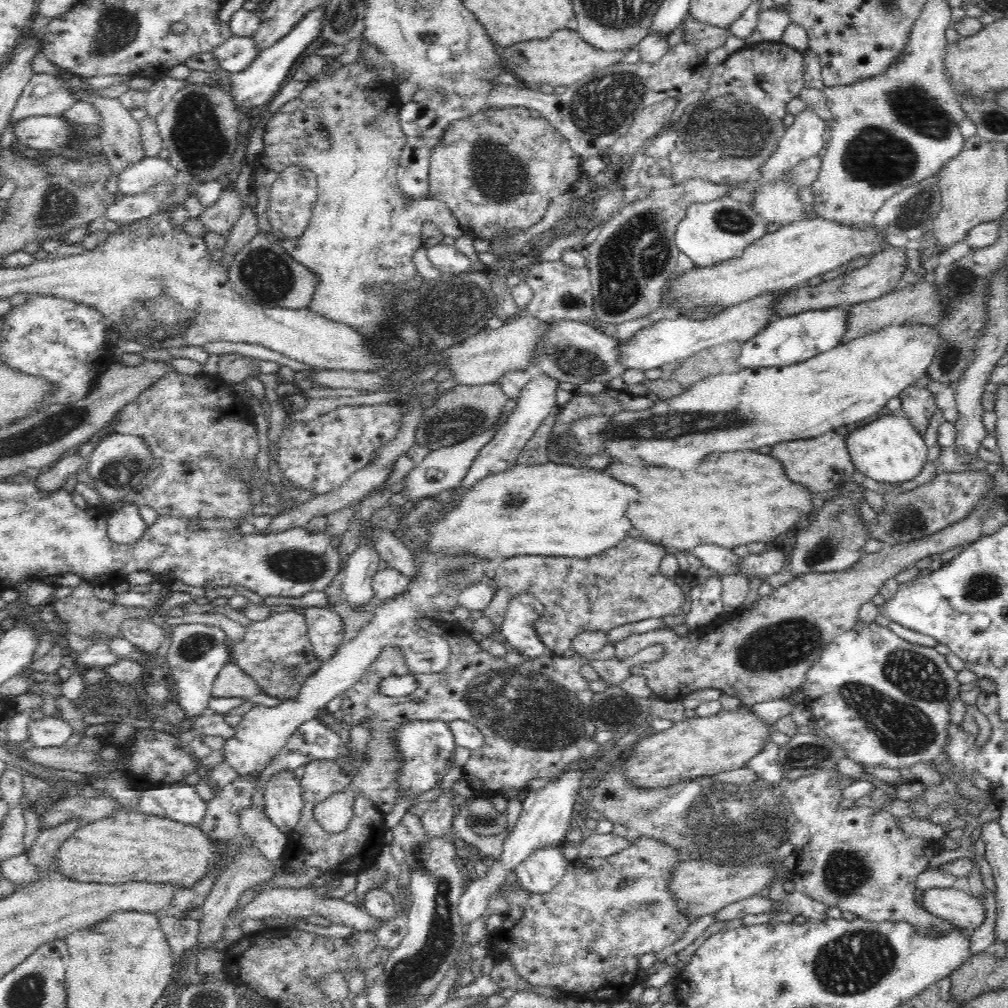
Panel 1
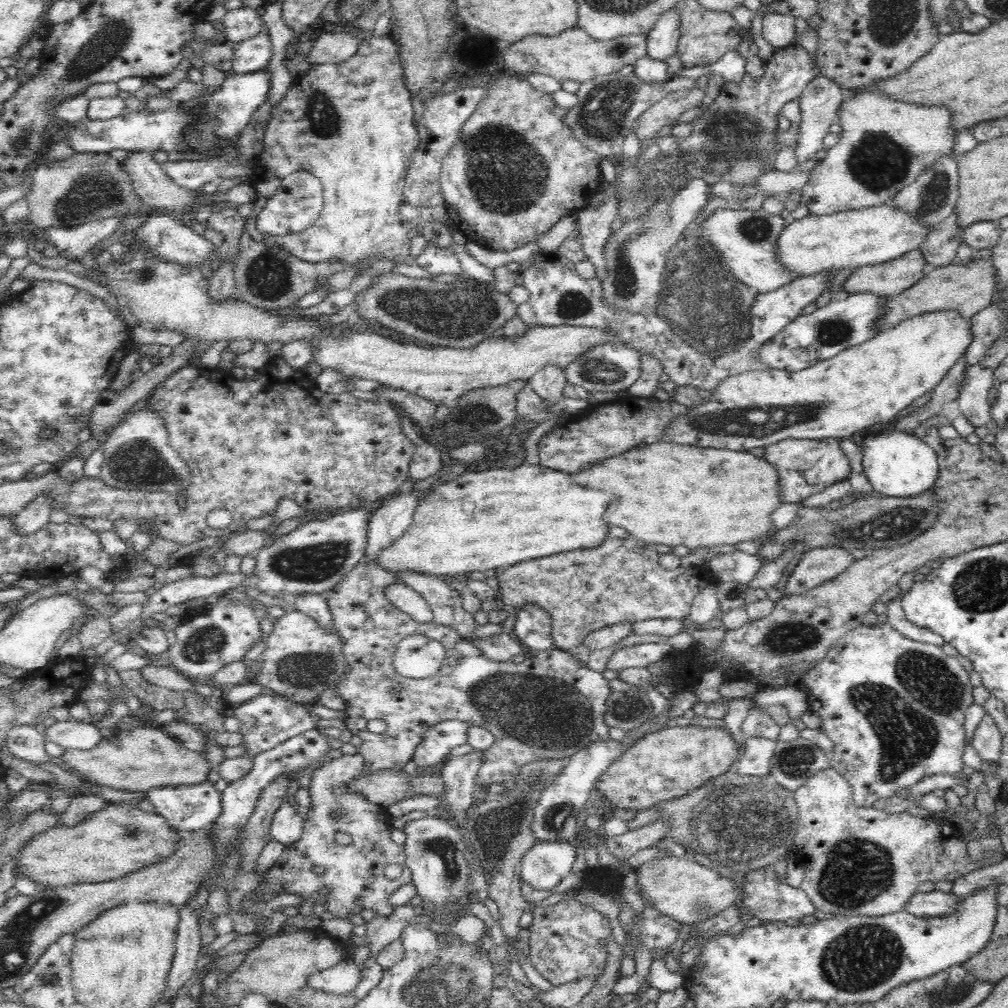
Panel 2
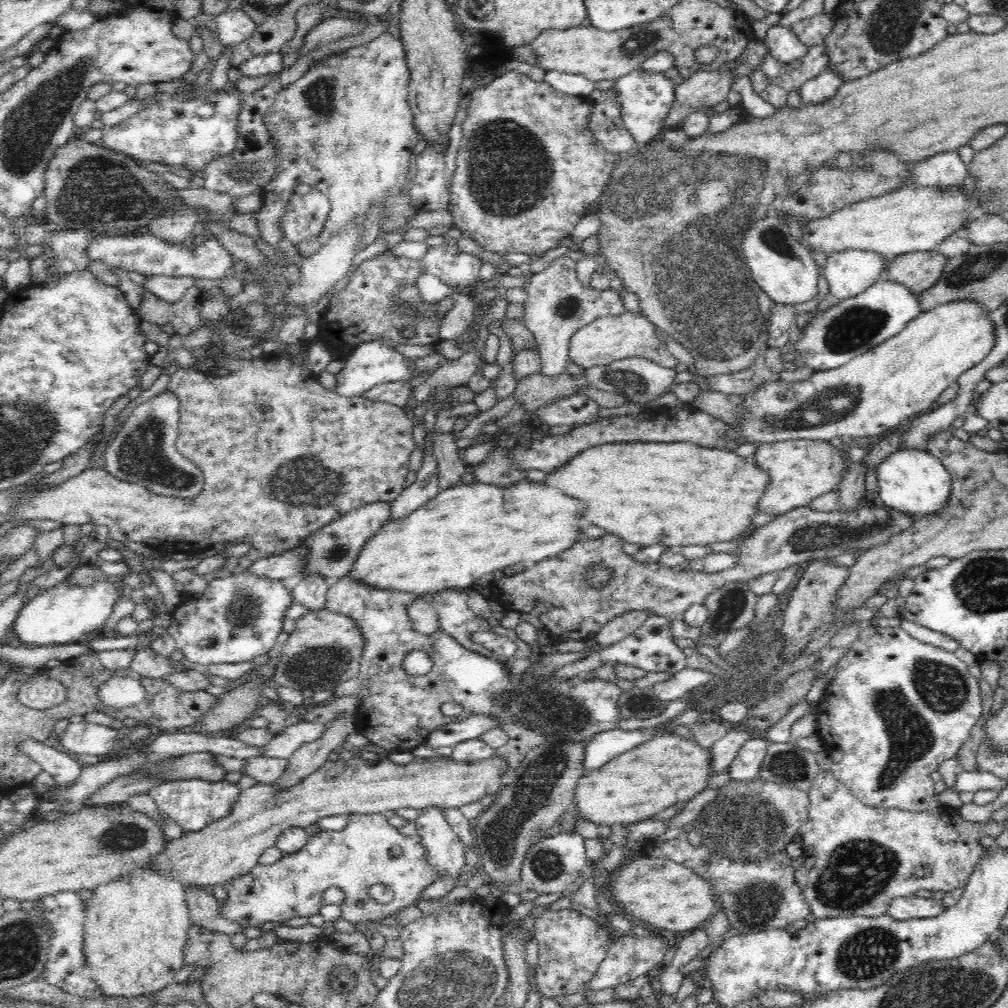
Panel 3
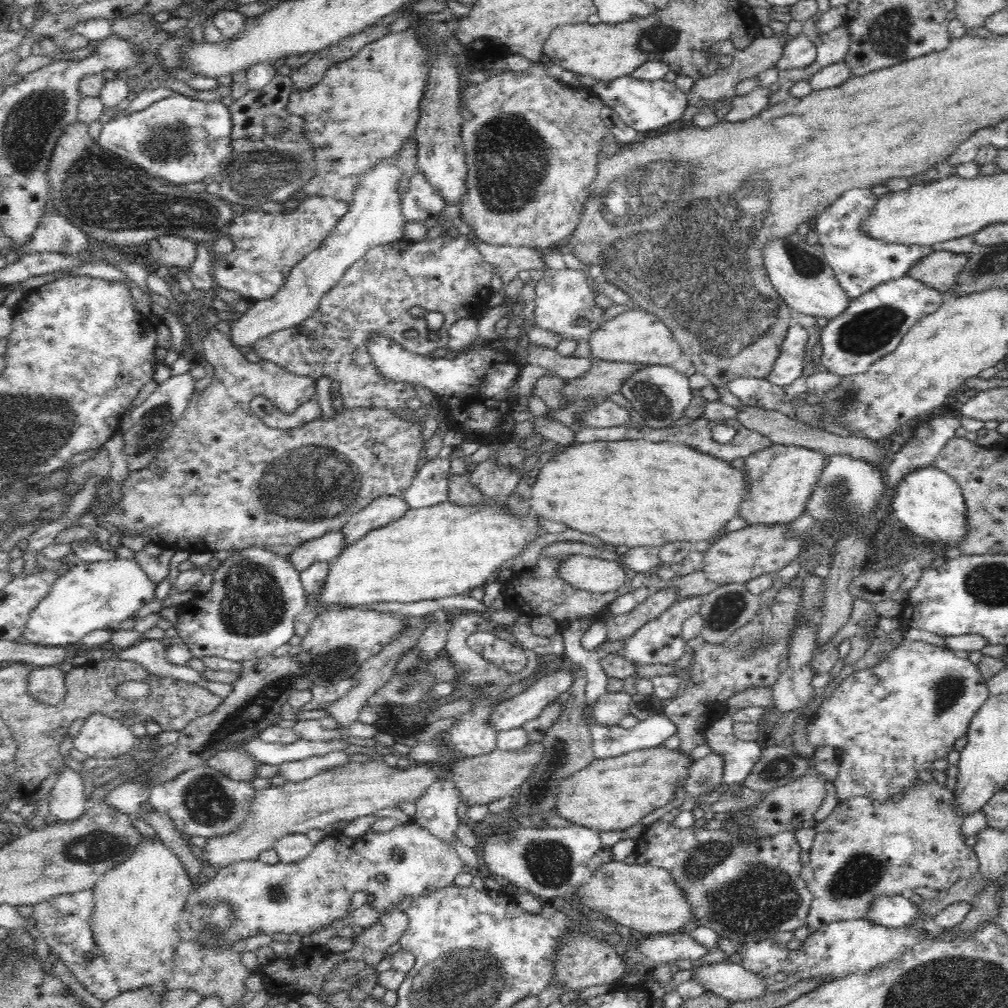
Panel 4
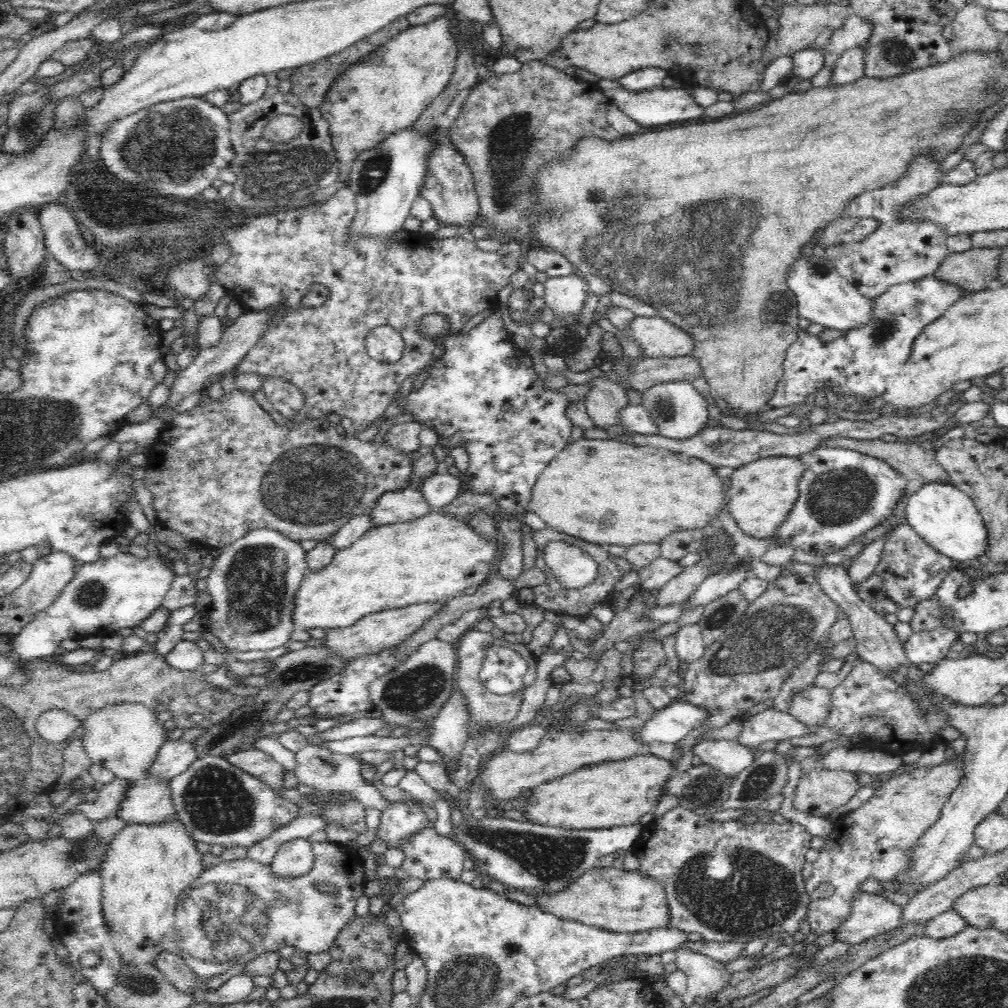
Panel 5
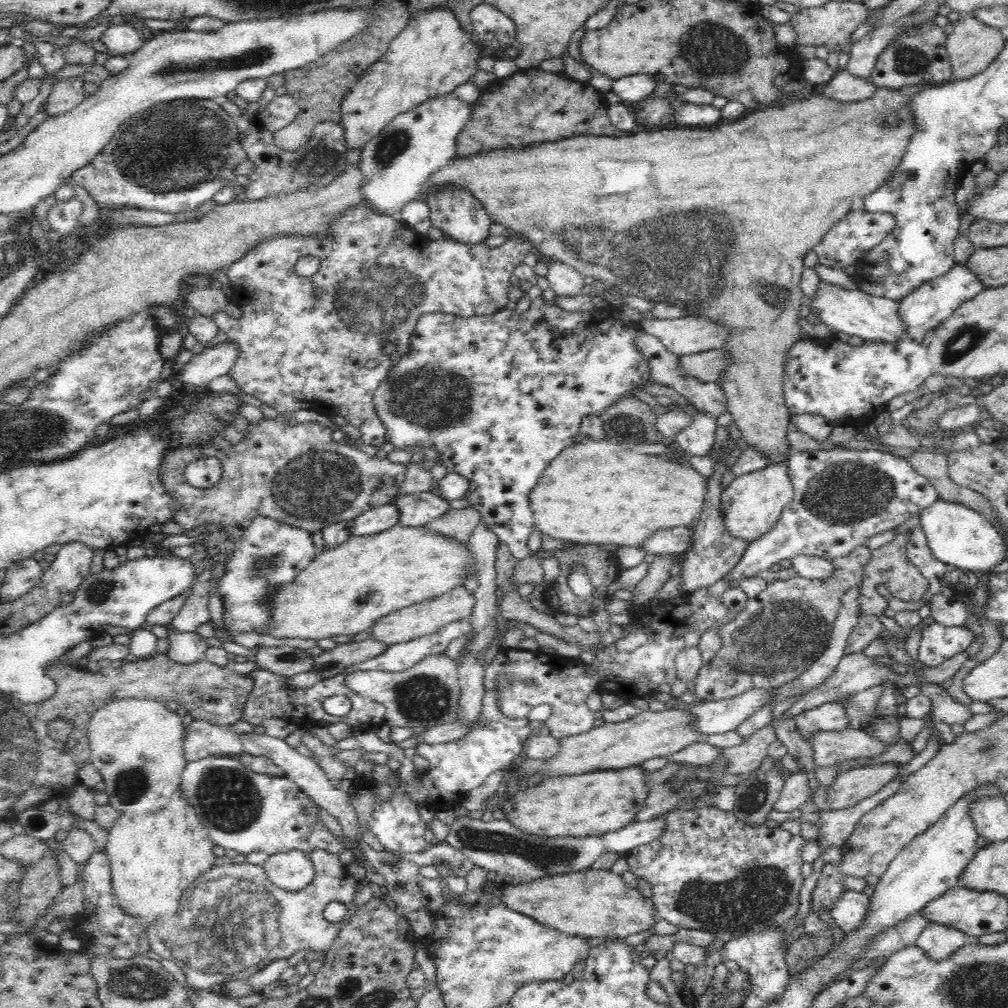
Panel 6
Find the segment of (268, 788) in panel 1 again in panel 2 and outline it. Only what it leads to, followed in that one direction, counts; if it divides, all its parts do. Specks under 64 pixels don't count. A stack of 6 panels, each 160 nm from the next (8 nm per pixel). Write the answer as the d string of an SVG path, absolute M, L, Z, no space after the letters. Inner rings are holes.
M288 790L288 796L282 800L278 812L274 814L271 823L271 838L284 846L295 843L303 833L304 818L295 808L293 790Z

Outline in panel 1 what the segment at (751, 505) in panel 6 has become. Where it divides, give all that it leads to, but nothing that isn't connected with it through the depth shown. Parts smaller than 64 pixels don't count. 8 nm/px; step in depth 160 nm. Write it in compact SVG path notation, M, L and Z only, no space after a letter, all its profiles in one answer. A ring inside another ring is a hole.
M833 430L814 438L779 442L772 446L771 452L774 458L782 462L788 478L792 478L792 482L806 486L812 493L838 489L839 485L848 482L856 472L844 436Z

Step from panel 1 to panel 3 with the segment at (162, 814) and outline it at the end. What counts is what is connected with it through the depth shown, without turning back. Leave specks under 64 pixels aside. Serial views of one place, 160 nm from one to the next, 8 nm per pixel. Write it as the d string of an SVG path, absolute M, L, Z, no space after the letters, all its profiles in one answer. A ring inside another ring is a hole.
M198 778L164 782L153 786L149 790L149 796L158 806L158 811L164 816L174 819L184 832L202 830L208 824L224 818L226 814L230 814L230 810L236 804L240 793L241 790L238 786L229 781L210 782Z

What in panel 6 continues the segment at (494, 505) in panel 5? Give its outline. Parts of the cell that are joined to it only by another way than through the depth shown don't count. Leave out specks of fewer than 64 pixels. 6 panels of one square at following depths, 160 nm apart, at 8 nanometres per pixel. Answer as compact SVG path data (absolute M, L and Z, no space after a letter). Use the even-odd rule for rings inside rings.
M466 505L464 509L450 508L442 516L435 518L426 527L446 537L468 544L471 534L481 522L480 511Z

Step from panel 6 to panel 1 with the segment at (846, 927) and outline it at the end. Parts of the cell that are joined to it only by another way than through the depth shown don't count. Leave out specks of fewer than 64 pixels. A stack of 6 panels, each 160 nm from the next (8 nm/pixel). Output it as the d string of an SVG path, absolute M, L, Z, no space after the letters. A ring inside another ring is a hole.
M952 887L926 889L921 904L927 914L970 932L980 928L985 920L985 908L981 901Z

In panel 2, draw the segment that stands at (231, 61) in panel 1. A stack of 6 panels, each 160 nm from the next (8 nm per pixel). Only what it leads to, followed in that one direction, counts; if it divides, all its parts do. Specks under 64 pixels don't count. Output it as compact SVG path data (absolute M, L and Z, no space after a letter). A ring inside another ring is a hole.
M266 31L232 45L232 69L235 73L256 72L268 66L273 55L271 36Z

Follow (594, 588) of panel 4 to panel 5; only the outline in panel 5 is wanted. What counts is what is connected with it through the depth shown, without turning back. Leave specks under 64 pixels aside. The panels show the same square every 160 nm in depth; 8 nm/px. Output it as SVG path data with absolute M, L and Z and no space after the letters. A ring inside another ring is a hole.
M562 541L548 543L545 561L560 584L567 588L592 584L598 577L597 562L580 547Z

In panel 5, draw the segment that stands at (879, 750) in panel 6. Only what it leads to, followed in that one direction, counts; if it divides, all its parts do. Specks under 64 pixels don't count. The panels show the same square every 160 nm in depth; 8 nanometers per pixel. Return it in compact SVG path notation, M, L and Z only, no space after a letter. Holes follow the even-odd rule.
M776 708L762 710L754 714L748 722L742 723L743 730L738 742L752 750L768 741L784 741L816 734L817 730L794 719Z

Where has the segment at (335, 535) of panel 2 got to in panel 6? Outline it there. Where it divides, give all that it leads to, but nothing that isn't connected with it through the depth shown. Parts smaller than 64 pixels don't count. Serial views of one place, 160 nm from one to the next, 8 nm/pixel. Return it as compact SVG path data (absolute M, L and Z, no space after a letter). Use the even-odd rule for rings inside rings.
M430 491L396 495L393 504L404 526L424 526L450 510L448 501Z

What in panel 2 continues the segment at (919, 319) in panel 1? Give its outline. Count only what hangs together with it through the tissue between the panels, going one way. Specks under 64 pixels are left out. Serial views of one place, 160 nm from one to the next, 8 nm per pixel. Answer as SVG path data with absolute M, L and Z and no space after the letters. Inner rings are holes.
M978 249L974 250L974 258L970 262L956 260L944 267L931 268L915 285L900 294L888 297L883 306L886 314L876 324L876 329L878 331L890 329L908 318L941 312L941 310L954 310L968 321L982 309L990 306L996 290L994 263L992 258L989 260L976 258L978 252Z

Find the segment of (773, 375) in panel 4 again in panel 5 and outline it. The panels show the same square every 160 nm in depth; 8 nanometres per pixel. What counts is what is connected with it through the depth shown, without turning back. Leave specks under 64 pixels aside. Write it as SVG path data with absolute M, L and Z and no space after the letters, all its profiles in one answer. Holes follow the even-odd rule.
M926 275L915 281L903 282L889 286L880 296L871 299L872 320L860 328L846 331L842 338L824 343L820 338L810 335L805 330L798 333L798 338L786 350L786 358L783 362L783 375L778 381L774 396L767 402L769 408L776 412L791 410L804 404L804 400L817 390L823 390L824 386L831 386L835 396L839 399L841 394L855 394L870 401L880 396L885 391L885 378L893 378L902 372L903 364L909 359L912 352L914 339L919 337L925 328L934 320L938 320L946 313L965 292L945 280L936 279L933 275Z

